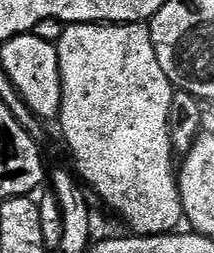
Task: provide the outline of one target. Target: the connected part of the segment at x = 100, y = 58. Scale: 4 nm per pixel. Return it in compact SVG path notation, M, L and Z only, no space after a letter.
M143 23L68 24L57 48L63 84L57 124L63 128L63 137L71 148L74 172L131 228L128 230L132 234L158 237L160 233L178 230L185 218L169 123L169 103L173 103L176 90L165 71L161 71L161 63L157 63L150 28Z

